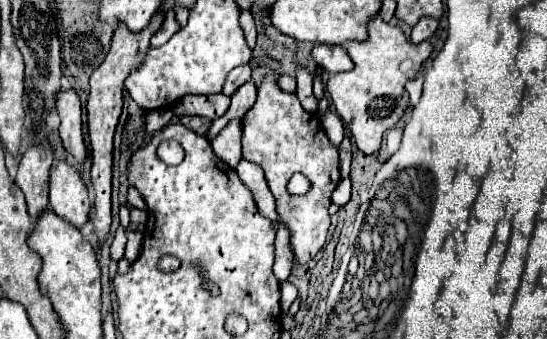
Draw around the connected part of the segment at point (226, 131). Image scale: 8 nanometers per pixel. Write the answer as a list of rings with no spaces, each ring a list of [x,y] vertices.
[[[232,118],[226,128],[222,128],[210,142],[214,154],[218,158],[222,158],[228,166],[236,166],[242,158],[242,152],[240,152],[240,136],[242,136],[242,124],[240,124],[240,118]]]

